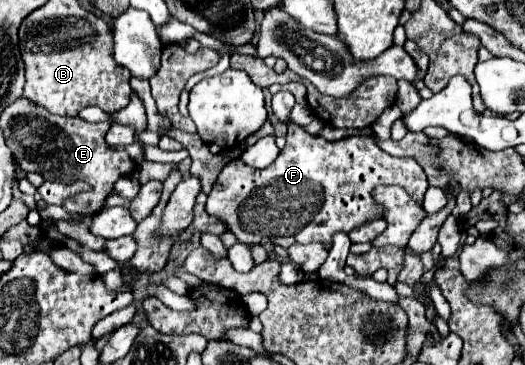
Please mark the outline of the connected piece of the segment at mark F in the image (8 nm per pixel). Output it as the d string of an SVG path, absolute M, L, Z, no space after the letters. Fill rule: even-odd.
M291 124L287 132L285 148L279 152L277 160L265 170L253 170L245 166L239 158L231 160L225 166L225 170L221 170L209 194L207 212L215 218L225 220L227 228L243 244L261 244L261 246L279 244L283 248L289 248L291 244L297 244L297 242L299 244L331 242L337 230L351 232L353 228L373 218L381 218L381 206L373 204L373 196L371 196L371 190L377 184L403 186L417 202L423 202L423 194L427 190L425 172L413 158L395 158L395 156L385 154L371 136L359 134L359 136L349 136L337 142L329 142L321 136L307 134L297 124Z

